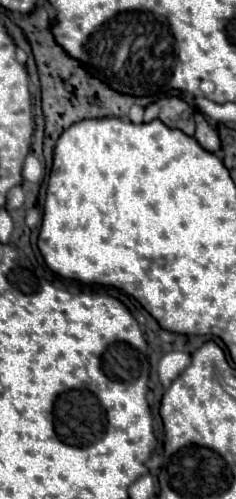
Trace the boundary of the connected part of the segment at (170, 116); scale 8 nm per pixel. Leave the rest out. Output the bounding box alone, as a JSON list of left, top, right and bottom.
[144,97,194,137]

